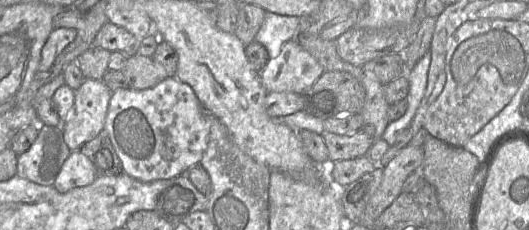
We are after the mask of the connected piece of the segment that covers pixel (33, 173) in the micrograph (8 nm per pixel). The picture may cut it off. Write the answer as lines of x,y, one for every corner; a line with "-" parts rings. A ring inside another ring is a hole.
39,125
39,134
34,143
18,156
16,175
39,185
52,186
71,152
64,141
62,126

